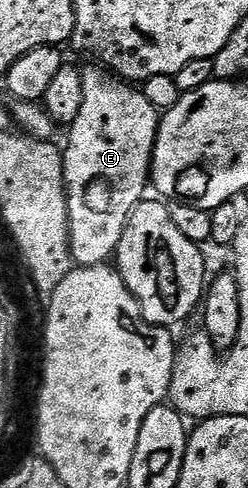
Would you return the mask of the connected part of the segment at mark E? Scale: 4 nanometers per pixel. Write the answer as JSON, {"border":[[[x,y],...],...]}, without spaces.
{"border":[[[102,66],[91,67],[95,68],[82,69],[85,102],[81,102],[81,114],[77,114],[75,121],[69,125],[68,132],[71,133],[67,136],[67,148],[62,149],[72,258],[76,265],[85,268],[107,264],[114,257],[133,210],[148,195],[151,159],[161,119],[159,109],[149,106],[149,98],[145,98],[143,91],[134,83]]]}

